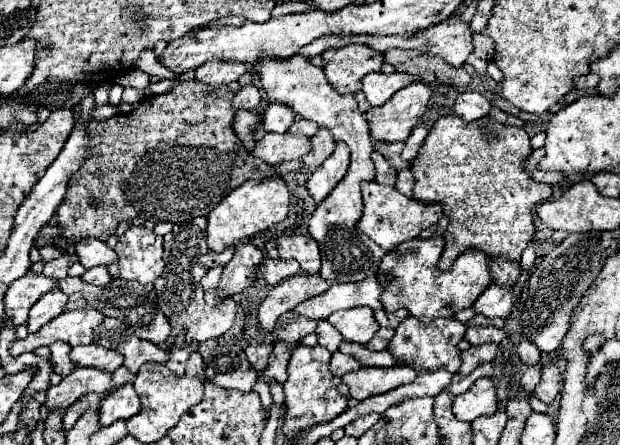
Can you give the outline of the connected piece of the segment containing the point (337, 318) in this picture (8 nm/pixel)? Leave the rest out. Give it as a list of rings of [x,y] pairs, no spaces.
[[[353,307],[347,311],[335,311],[327,319],[341,335],[345,341],[353,343],[369,343],[373,333],[379,329],[379,323],[373,317],[373,309],[369,307]]]

